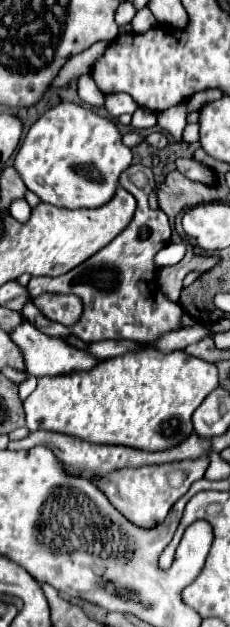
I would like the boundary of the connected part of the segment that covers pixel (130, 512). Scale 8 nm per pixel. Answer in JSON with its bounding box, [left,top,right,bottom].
[89,457,209,527]

